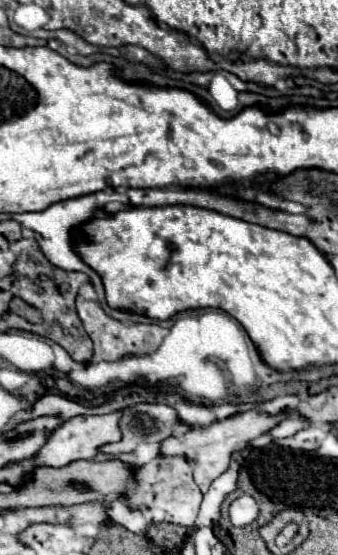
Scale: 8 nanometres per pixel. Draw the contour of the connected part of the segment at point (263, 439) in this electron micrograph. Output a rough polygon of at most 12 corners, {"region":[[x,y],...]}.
{"region":[[247,411],[169,437],[161,451],[193,459],[201,493],[227,471],[231,453],[272,445],[283,413]]}

